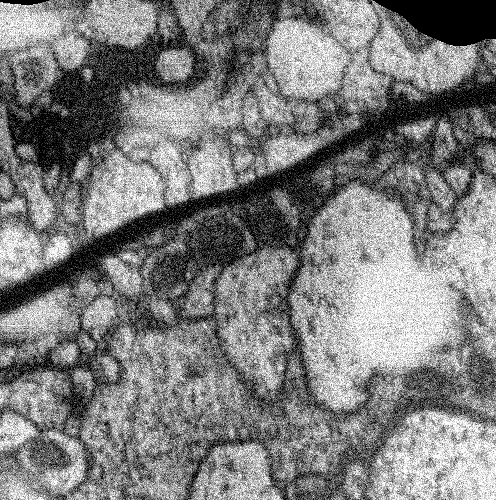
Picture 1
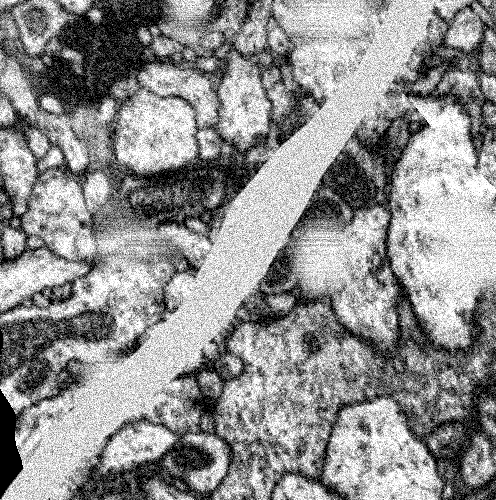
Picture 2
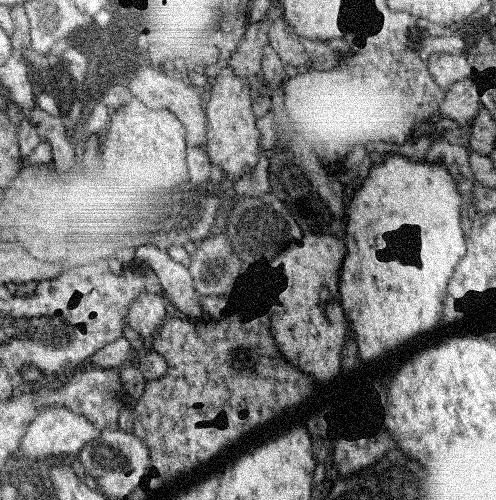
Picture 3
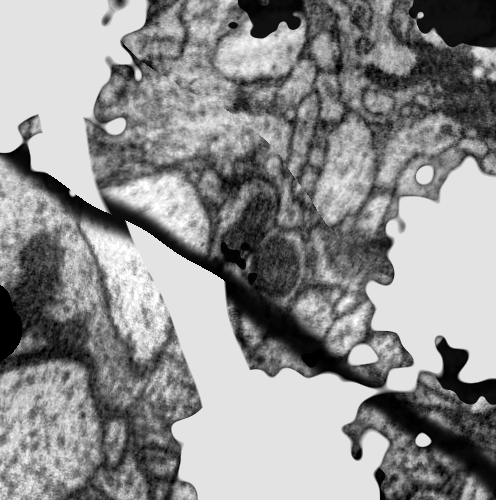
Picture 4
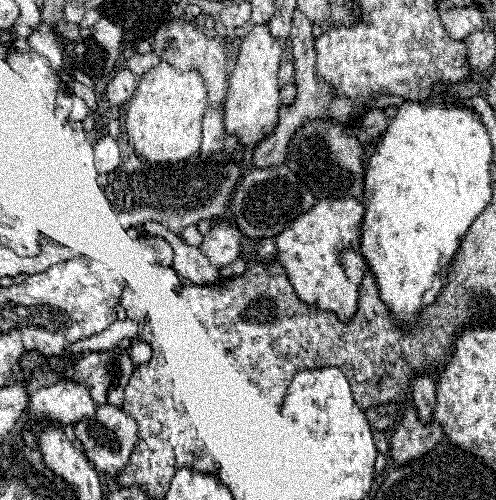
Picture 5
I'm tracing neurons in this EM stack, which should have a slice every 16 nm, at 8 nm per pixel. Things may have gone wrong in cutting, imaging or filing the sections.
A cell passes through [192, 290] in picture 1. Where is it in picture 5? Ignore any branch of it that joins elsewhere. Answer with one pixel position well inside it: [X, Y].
[266, 246]

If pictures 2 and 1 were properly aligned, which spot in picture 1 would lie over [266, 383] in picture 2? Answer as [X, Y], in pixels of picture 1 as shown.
[140, 397]

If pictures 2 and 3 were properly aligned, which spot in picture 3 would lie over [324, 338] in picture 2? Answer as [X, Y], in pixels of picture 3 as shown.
[257, 359]

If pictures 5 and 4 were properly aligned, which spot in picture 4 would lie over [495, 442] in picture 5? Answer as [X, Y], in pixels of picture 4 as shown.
[40, 486]

